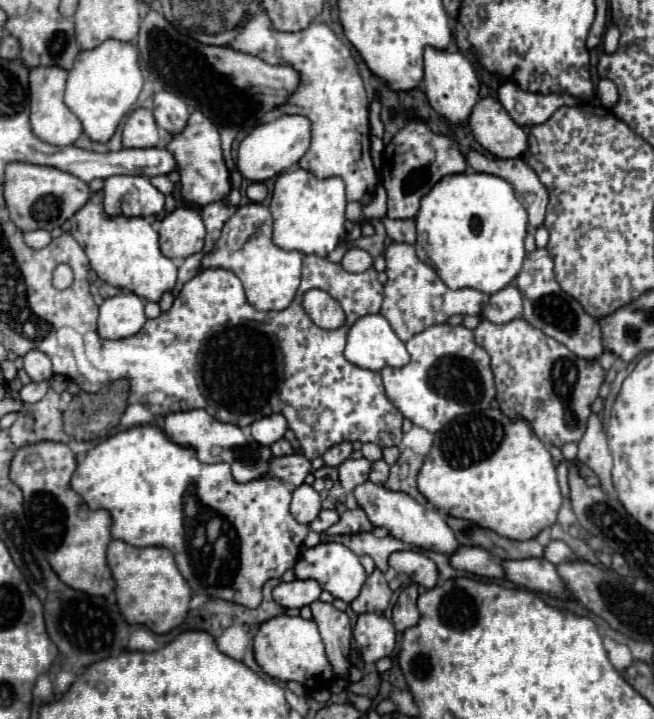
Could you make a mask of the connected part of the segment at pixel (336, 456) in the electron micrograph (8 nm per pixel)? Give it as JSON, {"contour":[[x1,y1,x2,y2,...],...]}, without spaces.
{"contour":[[342,441,342,443,334,445,334,447,330,447,330,449,322,455,322,459,324,459,326,465,338,467,342,461,346,461,346,459,350,457,350,453,352,453,352,443,350,443,350,441]]}

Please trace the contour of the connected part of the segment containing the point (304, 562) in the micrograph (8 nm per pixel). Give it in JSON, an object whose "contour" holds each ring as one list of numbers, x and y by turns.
{"contour":[[320,543,316,547,304,549,300,559,294,565,298,579,316,579,324,591,330,591,334,597,352,603,358,597,358,591,362,589,362,583,366,581,366,571,360,565,358,555,354,555,348,547,342,543]]}

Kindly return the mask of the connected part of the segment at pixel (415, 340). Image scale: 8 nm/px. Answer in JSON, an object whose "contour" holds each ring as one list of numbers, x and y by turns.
{"contour":[[432,325,414,335,406,349,412,361,400,369,384,367,380,371,388,399,414,425,436,433,458,415,484,411,496,397,494,375,490,369,490,355,474,341,472,329,464,325]]}

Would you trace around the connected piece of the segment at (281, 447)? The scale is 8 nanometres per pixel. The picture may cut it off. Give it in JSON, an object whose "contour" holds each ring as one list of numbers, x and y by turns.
{"contour":[[280,439,280,441,276,441,270,449,274,451,276,457,284,457,284,455,292,455,292,453,294,453,294,447,290,445,288,439]]}

